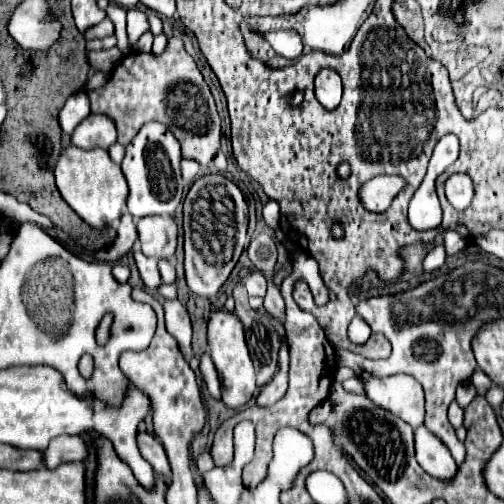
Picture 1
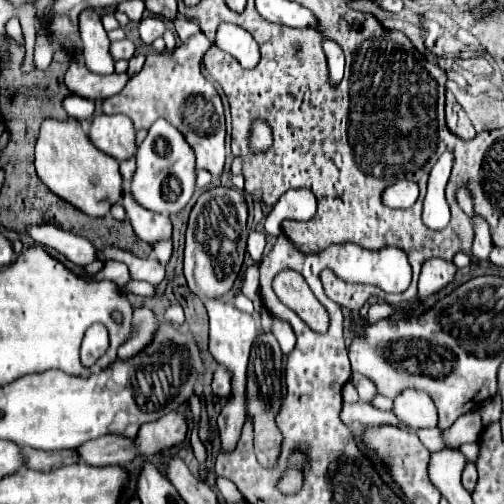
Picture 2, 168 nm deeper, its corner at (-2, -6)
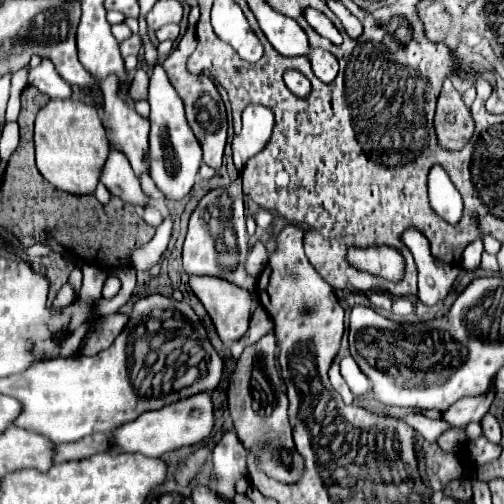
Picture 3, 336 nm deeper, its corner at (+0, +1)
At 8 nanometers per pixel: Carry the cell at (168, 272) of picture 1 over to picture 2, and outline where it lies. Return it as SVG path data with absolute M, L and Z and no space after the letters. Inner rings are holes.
M170 239L156 241L154 243L154 255L156 255L156 259L160 259L166 265L168 259L170 259L170 255L172 255L172 241Z

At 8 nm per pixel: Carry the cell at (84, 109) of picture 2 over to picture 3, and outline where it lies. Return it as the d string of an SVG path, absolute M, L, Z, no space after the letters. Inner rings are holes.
M42 58L42 62L36 68L30 68L28 82L54 100L72 96L72 88L58 76L58 72L54 70L54 64L46 58Z

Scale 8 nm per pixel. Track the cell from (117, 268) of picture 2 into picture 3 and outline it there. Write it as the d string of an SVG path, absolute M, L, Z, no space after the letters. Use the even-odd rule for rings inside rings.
M64 284L64 286L60 288L60 292L58 292L58 296L56 296L56 300L54 300L52 306L66 306L66 304L72 304L74 300L76 300L76 290L74 290L74 286L72 286L72 284Z

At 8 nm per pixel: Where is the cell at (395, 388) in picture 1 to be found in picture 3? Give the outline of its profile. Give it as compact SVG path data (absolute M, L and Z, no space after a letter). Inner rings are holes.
M494 392L458 400L456 404L452 404L452 408L442 412L442 420L448 422L450 426L466 426L468 422L480 422L482 416L488 412L492 400L494 400Z

